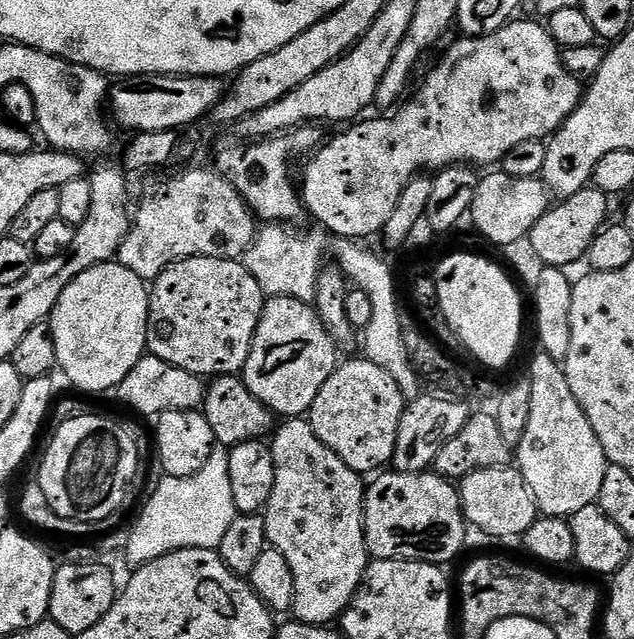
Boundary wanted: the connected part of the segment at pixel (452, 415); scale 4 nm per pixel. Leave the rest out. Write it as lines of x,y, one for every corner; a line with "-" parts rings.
432,392
421,393
404,407
404,415
398,424
398,440
394,444
394,456
390,466
398,474
422,474
435,463
438,452
449,438
458,436
470,417
469,403

